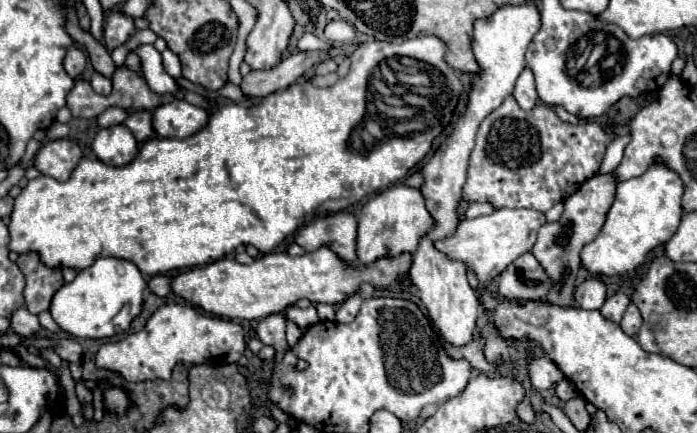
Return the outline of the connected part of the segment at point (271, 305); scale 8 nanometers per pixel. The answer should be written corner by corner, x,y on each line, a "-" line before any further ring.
328,247
304,253
302,257
292,257
288,253
266,253
254,259
250,265
242,265
230,257
224,257
208,265
178,273
172,277
170,287
178,297
186,299
190,305
198,305
206,313
252,321
264,319
272,313
284,313
298,299
340,305
350,295
354,295
362,283
388,287
390,283
406,277
404,273
410,269
410,261
412,255
402,253
400,257
382,257
364,269
350,269

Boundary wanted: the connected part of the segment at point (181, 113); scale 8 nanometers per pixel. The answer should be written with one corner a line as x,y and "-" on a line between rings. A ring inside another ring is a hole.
180,99
160,105
154,111
154,131
162,137
184,139
200,131
204,123
208,123
208,111

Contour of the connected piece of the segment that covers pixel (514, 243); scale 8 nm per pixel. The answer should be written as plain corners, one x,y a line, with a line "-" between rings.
496,209
492,215
480,215
476,219
462,219
456,233
436,241
436,249
446,253
450,259
462,261
468,269
472,269
480,283
490,283
498,277
514,259
522,253
530,251
536,243
538,229
546,223
544,213
534,209

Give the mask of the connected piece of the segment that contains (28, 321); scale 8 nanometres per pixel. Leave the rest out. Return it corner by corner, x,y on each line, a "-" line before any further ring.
26,307
18,309
12,319
10,319
10,325
14,329
14,333
22,335
22,337
32,337
32,335
38,335
40,333
40,323
38,323
38,317
34,313
30,313

